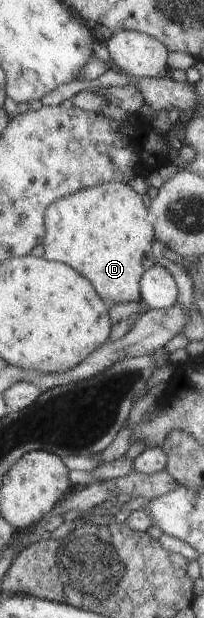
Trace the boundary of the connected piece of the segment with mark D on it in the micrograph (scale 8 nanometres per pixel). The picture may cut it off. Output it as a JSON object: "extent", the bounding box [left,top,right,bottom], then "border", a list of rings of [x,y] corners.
{"extent":[41,182,155,307],"border":[[[104,182],[79,189],[49,203],[43,211],[45,234],[41,243],[42,258],[66,264],[77,271],[91,283],[108,307],[114,303],[138,301],[141,275],[155,263],[150,251],[150,245],[154,241],[153,227],[148,223],[147,217],[147,206],[143,204],[143,199],[126,182]]]}

